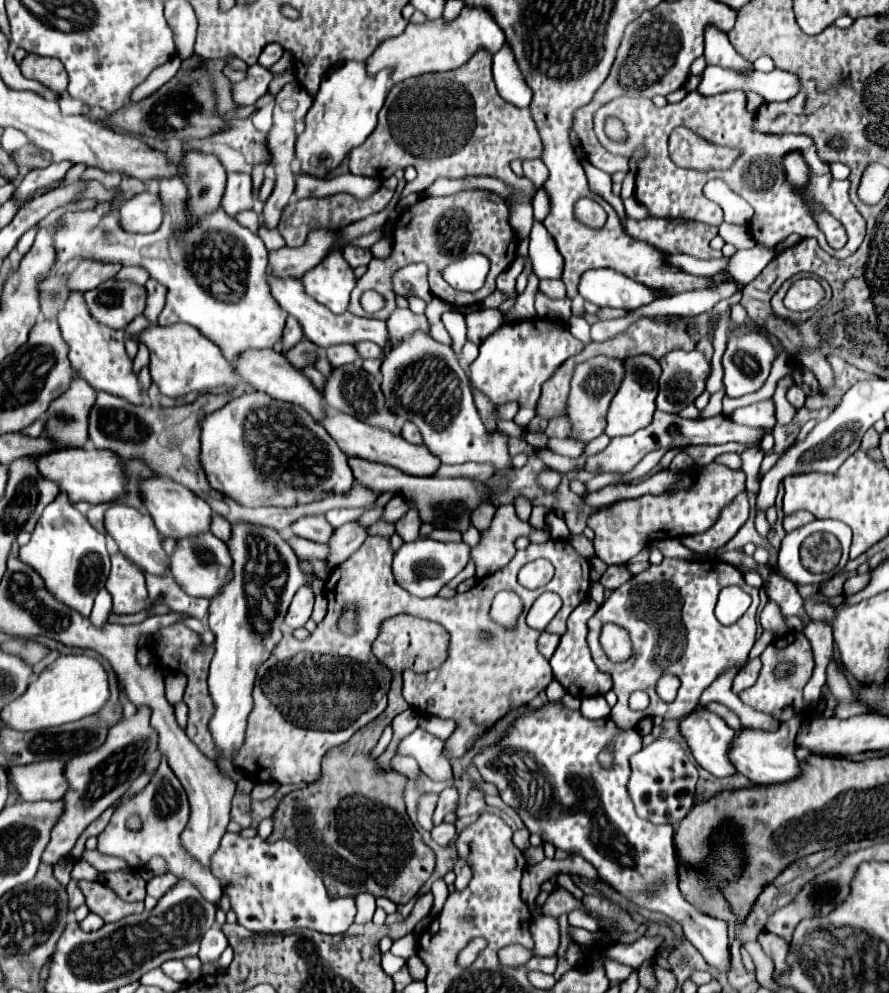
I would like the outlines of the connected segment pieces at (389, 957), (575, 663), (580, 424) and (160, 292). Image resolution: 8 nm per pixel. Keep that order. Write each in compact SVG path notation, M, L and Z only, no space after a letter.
M385 952L383 954L383 970L389 974L389 976L393 976L399 968L403 968L405 966L405 960L403 958L397 958L397 956L393 956L391 952Z
M585 600L575 612L571 612L567 620L567 632L561 636L561 642L551 658L553 676L563 684L563 688L573 694L575 698L589 698L589 696L603 696L611 690L611 678L595 666L589 646L587 646L587 620L597 612L599 604L595 600Z
M595 356L575 366L571 378L571 392L567 398L567 416L571 420L571 438L579 442L591 442L599 434L603 434L607 426L607 410L611 398L617 394L621 380L625 378L625 360L609 358L609 356Z
M149 278L147 284L147 308L145 308L145 316L151 320L151 324L157 326L157 316L161 314L163 306L165 306L165 294L167 294L167 288L163 284L159 284L157 280Z

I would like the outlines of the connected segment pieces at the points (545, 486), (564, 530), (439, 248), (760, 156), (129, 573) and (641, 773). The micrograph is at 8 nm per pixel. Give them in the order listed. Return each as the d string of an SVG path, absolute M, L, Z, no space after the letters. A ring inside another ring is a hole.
M551 468L541 470L537 476L537 484L543 492L555 492L559 482L561 482L561 474L557 470L551 470Z
M554 510L547 514L545 522L550 527L553 540L567 540L570 538L570 532L565 521L557 517Z
M461 190L457 194L451 196L443 196L443 198L435 198L435 196L421 196L419 202L411 208L407 208L397 224L395 224L395 232L393 232L393 250L387 258L373 258L369 262L367 272L357 280L357 286L351 292L351 302L349 302L349 312L355 316L369 316L363 312L359 298L365 290L377 290L385 296L387 306L377 312L377 318L387 320L391 316L391 312L397 308L395 304L395 292L393 292L393 284L391 284L391 276L407 266L409 262L425 262L429 266L429 286L431 286L431 294L437 296L439 300L451 304L451 306L473 306L475 302L481 304L493 290L495 290L495 278L515 260L516 246L518 240L513 229L509 225L509 206L507 202L497 196L495 192L489 190ZM479 252L483 256L489 258L491 262L491 270L487 274L487 280L483 284L481 290L477 292L459 292L455 288L451 288L445 280L443 280L443 268L467 254Z
M729 90L715 94L713 98L703 98L695 92L689 92L681 102L677 104L667 104L665 108L653 106L651 100L639 98L639 96L621 96L611 100L607 106L603 106L595 114L595 134L599 142L611 152L625 156L627 160L633 158L633 152L637 148L645 150L645 156L637 162L637 182L635 182L635 196L639 202L647 208L649 218L683 218L683 220L697 220L705 222L711 226L721 224L721 208L713 202L707 202L703 196L703 186L711 178L721 178L735 194L745 198L753 210L755 210L755 220L751 226L751 234L759 244L765 246L777 246L783 242L789 234L799 234L801 238L813 236L818 241L819 246L833 258L847 258L851 256L863 242L865 238L865 220L863 216L855 210L855 206L849 200L849 180L833 180L829 174L829 164L821 162L815 150L815 144L811 138L803 134L761 134L753 130L753 126L745 126L741 122L741 108L745 108L745 94L739 90ZM607 116L617 116L623 124L625 130L629 132L629 140L619 144L613 142L605 136L603 126ZM685 126L703 140L717 144L717 146L727 146L727 148L739 148L743 154L735 160L735 164L727 170L721 170L719 174L701 174L701 170L689 170L689 168L677 168L669 154L667 154L667 140L673 128ZM789 152L801 152L807 168L809 168L809 182L805 192L807 194L795 194L793 186L789 184L783 168L783 156ZM815 206L829 212L835 220L839 220L845 230L847 230L847 244L843 250L833 250L829 248L825 234L819 230L813 212Z
M121 552L111 556L111 574L107 578L107 590L113 596L115 614L137 614L145 608L147 590L145 576L139 566L133 566Z
M657 738L653 744L641 748L631 758L631 778L629 778L629 796L635 804L639 818L649 820L653 824L671 824L679 826L679 822L693 808L695 784L697 784L697 768L687 758L685 750L667 738Z

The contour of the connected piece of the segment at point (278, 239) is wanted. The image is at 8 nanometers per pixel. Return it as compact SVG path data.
M261 224L257 234L261 236L261 240L265 242L265 246L267 246L269 250L275 250L275 248L283 248L283 246L285 246L283 236L281 236L277 230L269 230L269 228L265 228L265 226Z

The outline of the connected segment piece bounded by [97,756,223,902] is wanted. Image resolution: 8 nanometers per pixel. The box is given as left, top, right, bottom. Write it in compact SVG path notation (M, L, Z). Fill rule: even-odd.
M161 758L159 770L157 774L151 778L151 782L131 800L123 802L111 816L107 828L99 834L99 852L103 854L113 854L119 856L123 860L129 862L131 868L141 868L149 862L149 858L153 856L163 856L169 864L169 872L175 874L177 878L187 878L189 882L193 882L193 886L203 894L203 898L207 898L209 902L217 902L223 894L219 880L211 874L211 870L199 862L193 860L191 854L187 854L187 850L181 844L181 832L187 824L189 818L189 802L187 802L187 794L181 786L181 782L177 780L177 776L173 774L173 770L169 768L167 758ZM131 814L139 814L143 820L143 828L141 832L129 832L125 828L125 820Z

